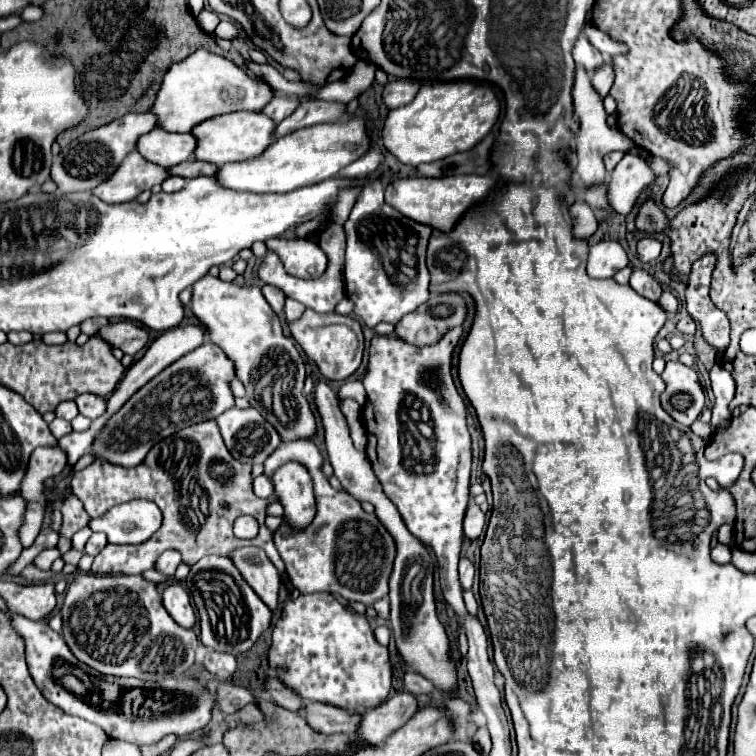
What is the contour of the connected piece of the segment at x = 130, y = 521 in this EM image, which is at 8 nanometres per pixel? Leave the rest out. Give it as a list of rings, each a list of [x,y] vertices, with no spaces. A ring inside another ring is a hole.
[[[131,500],[113,506],[105,516],[91,518],[93,532],[105,532],[111,544],[141,544],[161,526],[161,510],[147,500]],[[103,528],[103,530],[101,530]]]

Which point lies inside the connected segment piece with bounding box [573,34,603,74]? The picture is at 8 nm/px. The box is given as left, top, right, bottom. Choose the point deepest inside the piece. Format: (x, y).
(584, 54)

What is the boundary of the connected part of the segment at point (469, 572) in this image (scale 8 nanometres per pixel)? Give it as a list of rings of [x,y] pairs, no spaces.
[[[461,558],[461,562],[459,562],[459,578],[461,578],[461,586],[463,586],[465,590],[471,588],[471,584],[473,584],[473,574],[475,574],[473,564],[471,564],[467,558]]]

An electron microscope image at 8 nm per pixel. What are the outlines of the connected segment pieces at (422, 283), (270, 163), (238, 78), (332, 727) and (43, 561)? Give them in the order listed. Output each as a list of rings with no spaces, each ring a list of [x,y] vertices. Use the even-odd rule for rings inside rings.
[[[369,182],[345,222],[347,250],[345,250],[345,290],[353,300],[353,314],[369,328],[379,322],[395,324],[407,312],[429,300],[429,270],[425,266],[427,240],[431,228],[413,222],[399,214],[383,200],[383,184]]]
[[[349,118],[333,124],[331,122],[317,124],[275,140],[275,144],[271,144],[271,148],[267,148],[263,156],[255,156],[255,160],[245,160],[243,164],[219,166],[219,172],[213,178],[219,186],[239,192],[285,194],[295,188],[311,186],[327,178],[333,178],[341,168],[345,168],[361,154],[365,154],[367,148],[369,148],[369,138],[361,118]]]
[[[197,50],[183,62],[171,64],[165,72],[151,106],[151,114],[159,116],[159,128],[167,132],[189,132],[195,124],[219,114],[237,110],[259,112],[271,98],[273,90],[269,84],[249,78],[245,68],[239,68],[231,60],[209,50]]]
[[[307,702],[307,708],[303,708],[303,716],[311,728],[323,734],[335,734],[335,732],[355,732],[359,724],[357,712],[347,712],[335,706],[319,704],[319,702]]]
[[[53,548],[53,550],[43,550],[35,560],[33,564],[39,568],[39,570],[49,570],[49,566],[53,564],[53,560],[59,558],[59,550]]]

